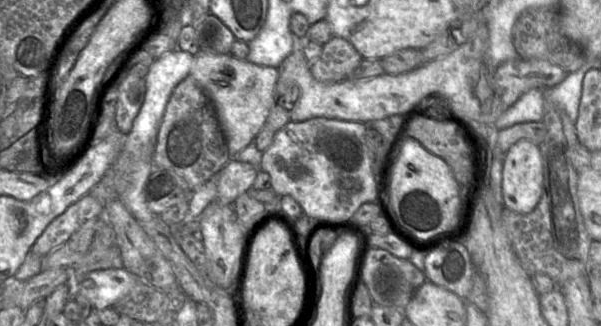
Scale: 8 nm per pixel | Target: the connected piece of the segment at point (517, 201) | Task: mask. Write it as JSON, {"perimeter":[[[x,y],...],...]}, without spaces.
{"perimeter":[[[527,140],[513,144],[504,155],[502,169],[504,207],[518,214],[532,212],[541,198],[543,181],[539,146]]]}

